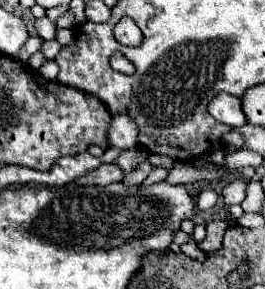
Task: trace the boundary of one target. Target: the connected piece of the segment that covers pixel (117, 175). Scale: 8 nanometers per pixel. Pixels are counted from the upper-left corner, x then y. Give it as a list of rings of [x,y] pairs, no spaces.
[[[103,163],[97,169],[89,171],[87,175],[79,177],[77,183],[79,185],[95,185],[95,187],[105,187],[109,183],[121,183],[125,177],[125,171],[121,167],[117,167],[115,163]]]

